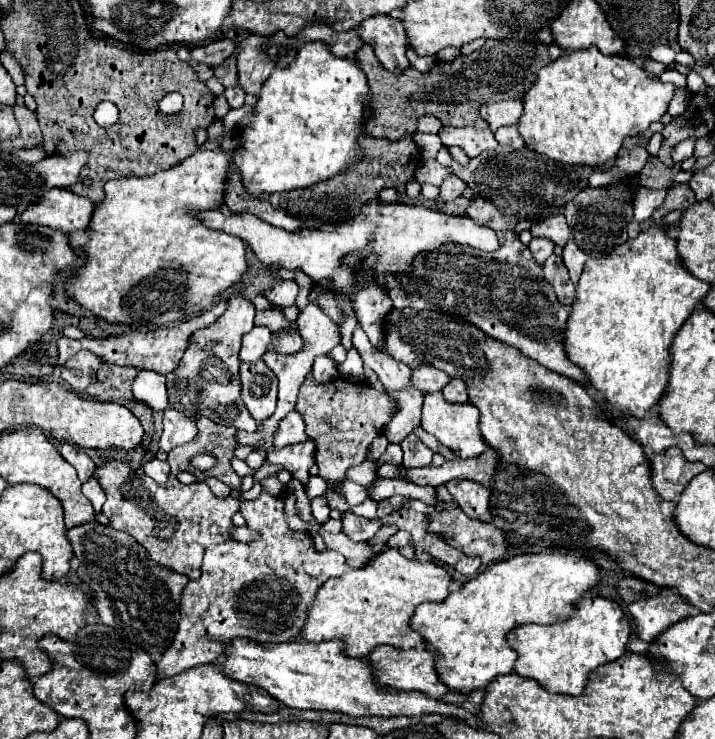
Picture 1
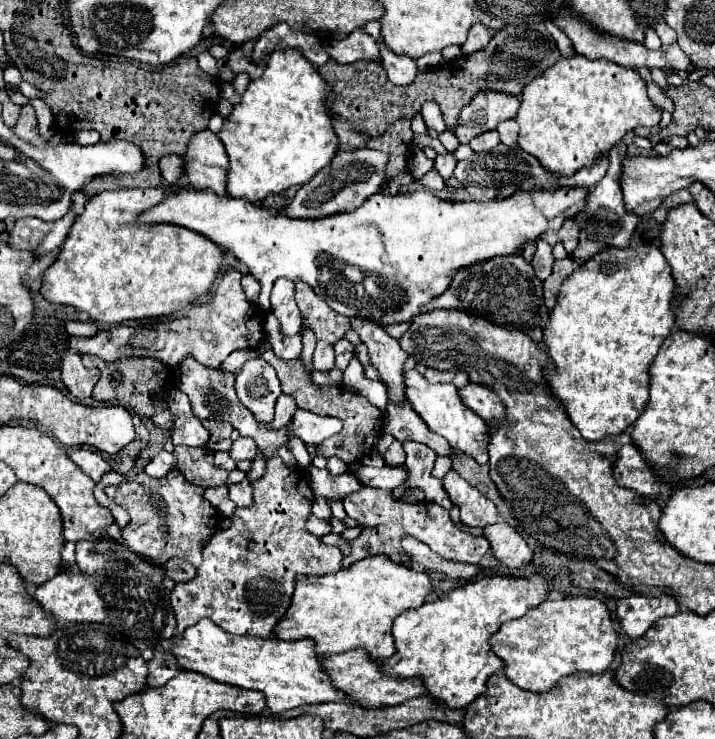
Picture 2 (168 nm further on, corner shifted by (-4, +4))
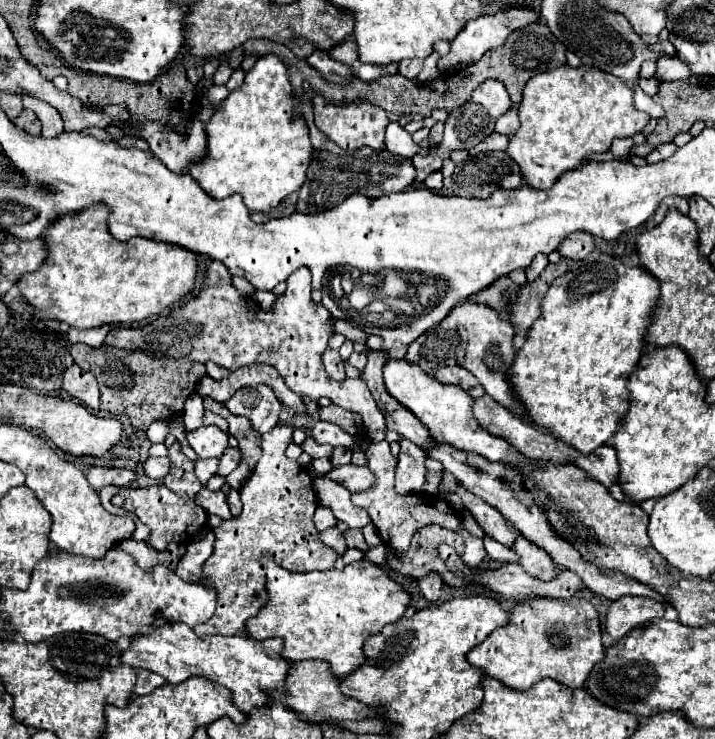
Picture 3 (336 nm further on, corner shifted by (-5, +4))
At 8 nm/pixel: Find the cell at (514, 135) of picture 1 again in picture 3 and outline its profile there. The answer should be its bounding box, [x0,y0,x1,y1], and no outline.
[495,105,519,135]

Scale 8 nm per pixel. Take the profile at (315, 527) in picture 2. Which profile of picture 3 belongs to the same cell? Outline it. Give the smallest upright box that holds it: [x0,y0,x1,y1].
[319,527,347,557]

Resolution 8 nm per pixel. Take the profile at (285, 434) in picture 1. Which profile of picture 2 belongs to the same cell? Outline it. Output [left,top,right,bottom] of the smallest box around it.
[288,409,342,445]

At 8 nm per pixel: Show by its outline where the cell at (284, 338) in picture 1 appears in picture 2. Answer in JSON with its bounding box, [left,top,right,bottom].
[313,340,334,371]

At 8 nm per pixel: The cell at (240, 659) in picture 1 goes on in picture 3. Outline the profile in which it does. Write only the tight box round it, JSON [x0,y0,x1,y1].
[119,623,291,713]

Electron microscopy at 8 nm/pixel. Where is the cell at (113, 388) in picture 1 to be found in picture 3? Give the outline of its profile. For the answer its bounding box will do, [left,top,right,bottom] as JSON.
[71,343,205,431]

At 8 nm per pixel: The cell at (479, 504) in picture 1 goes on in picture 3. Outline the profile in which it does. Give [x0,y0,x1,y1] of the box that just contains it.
[457,485,519,549]

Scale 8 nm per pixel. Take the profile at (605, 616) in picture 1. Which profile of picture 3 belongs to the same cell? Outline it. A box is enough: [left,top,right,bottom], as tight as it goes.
[467,597,605,689]

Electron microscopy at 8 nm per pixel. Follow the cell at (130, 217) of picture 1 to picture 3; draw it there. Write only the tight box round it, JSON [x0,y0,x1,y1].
[17,205,197,329]

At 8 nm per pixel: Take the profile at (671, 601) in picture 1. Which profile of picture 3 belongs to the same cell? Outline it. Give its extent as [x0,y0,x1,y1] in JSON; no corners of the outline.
[605,597,665,641]

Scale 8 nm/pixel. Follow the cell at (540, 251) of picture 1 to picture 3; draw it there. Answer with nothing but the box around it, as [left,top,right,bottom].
[525,255,549,283]

